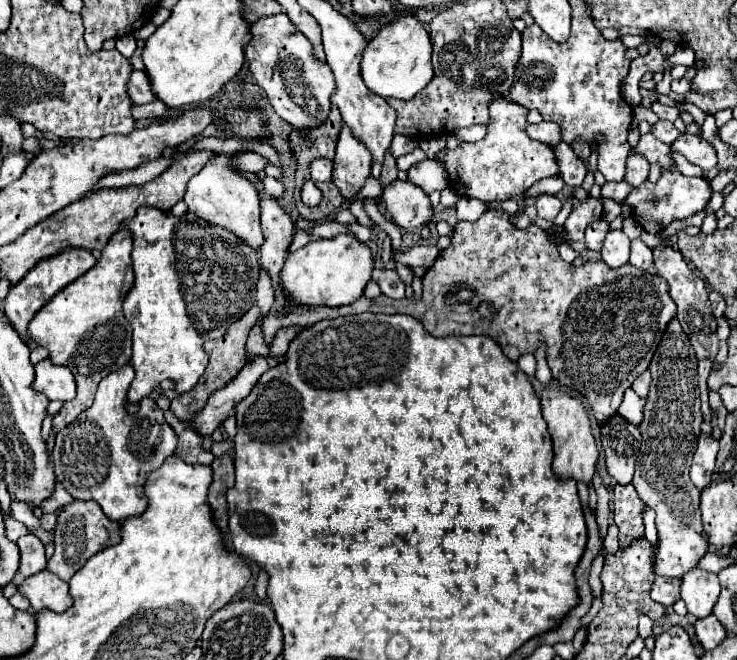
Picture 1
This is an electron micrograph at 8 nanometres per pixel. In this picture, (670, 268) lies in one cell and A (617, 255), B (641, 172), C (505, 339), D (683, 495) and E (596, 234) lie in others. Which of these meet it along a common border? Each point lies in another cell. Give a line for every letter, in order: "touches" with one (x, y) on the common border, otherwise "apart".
A: apart
B: apart
C: touches (668, 291)
D: touches (687, 337)
E: apart

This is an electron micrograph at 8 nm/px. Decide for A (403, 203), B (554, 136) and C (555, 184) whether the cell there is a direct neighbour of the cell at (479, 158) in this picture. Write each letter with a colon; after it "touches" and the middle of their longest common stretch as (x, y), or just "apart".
A: apart
B: touches (536, 139)
C: touches (538, 181)

